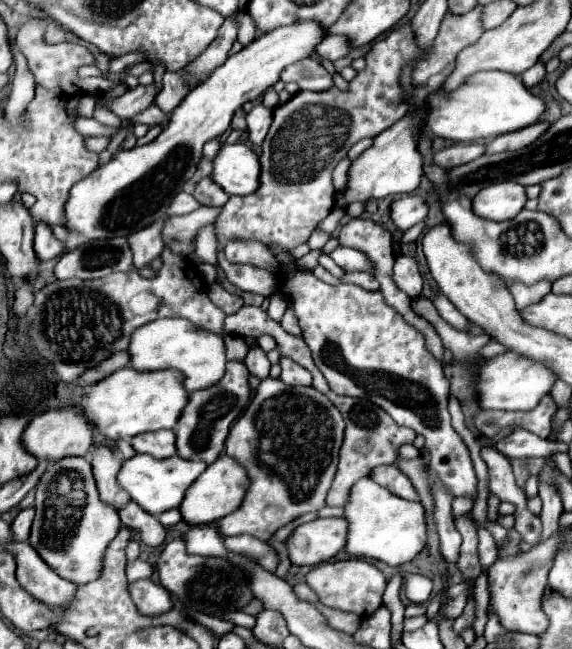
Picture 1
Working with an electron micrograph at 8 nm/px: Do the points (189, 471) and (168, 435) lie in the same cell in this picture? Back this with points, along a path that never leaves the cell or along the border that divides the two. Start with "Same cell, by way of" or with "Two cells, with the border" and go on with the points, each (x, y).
Two cells, with the border (137, 453), (149, 454), (150, 456), (157, 458), (158, 460), (165, 460), (166, 458), (171, 458), (172, 456), (177, 455)

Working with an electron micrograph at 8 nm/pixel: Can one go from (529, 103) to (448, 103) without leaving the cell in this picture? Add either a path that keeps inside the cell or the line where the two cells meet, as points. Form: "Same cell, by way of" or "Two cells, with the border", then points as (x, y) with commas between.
Same cell, by way of (497, 108)

